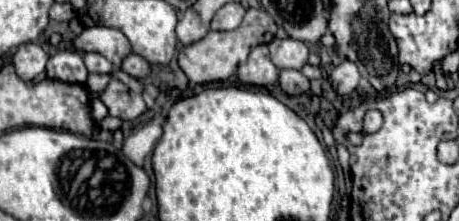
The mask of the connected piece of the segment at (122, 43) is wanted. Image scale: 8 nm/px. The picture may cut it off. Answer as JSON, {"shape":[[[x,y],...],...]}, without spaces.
{"shape":[[[87,27],[73,39],[73,47],[83,53],[99,53],[107,57],[115,67],[119,67],[121,59],[131,53],[131,45],[127,37],[109,27]]]}

